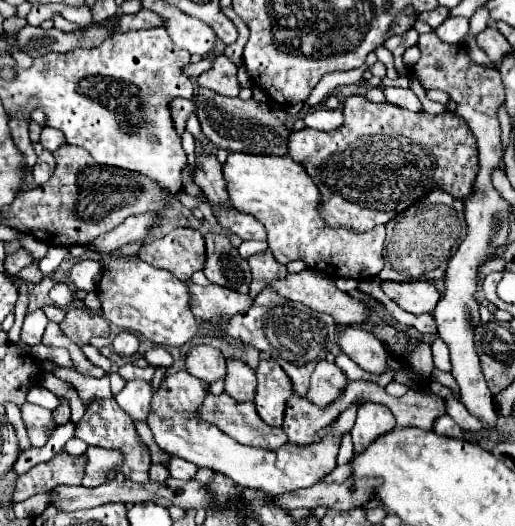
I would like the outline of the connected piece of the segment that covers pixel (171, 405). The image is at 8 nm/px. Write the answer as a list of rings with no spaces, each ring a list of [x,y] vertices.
[[[178,371],[162,381],[158,393],[152,397],[152,411],[148,415],[148,427],[152,429],[160,449],[164,449],[170,455],[178,455],[186,461],[192,461],[198,467],[208,467],[216,473],[224,473],[240,487],[260,489],[272,497],[300,487],[312,487],[336,467],[340,439],[332,437],[322,437],[320,443],[310,447],[282,445],[276,451],[236,443],[232,437],[224,435],[216,425],[200,423],[192,415],[204,401],[204,395],[206,391],[202,381],[196,381],[196,377],[192,377],[188,371]]]

